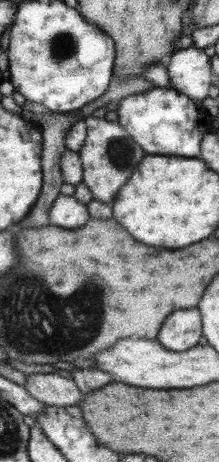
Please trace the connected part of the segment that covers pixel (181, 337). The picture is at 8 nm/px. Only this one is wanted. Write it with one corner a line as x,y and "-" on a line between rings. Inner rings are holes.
179,310
167,318
163,334
156,338
167,350
186,351
198,345
202,335
202,322
199,310

